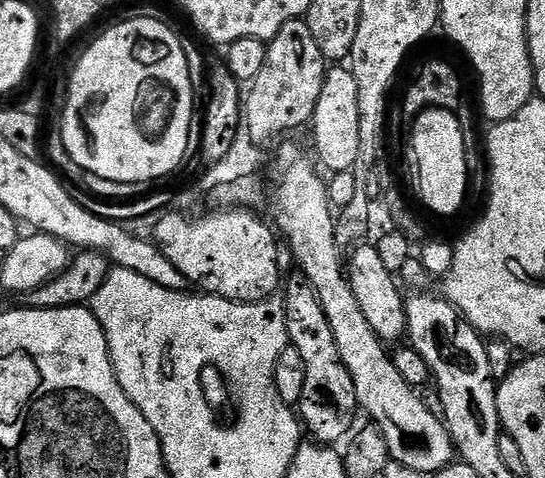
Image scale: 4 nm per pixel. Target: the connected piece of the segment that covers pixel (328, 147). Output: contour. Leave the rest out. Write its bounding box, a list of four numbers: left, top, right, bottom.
[310,67,360,174]

